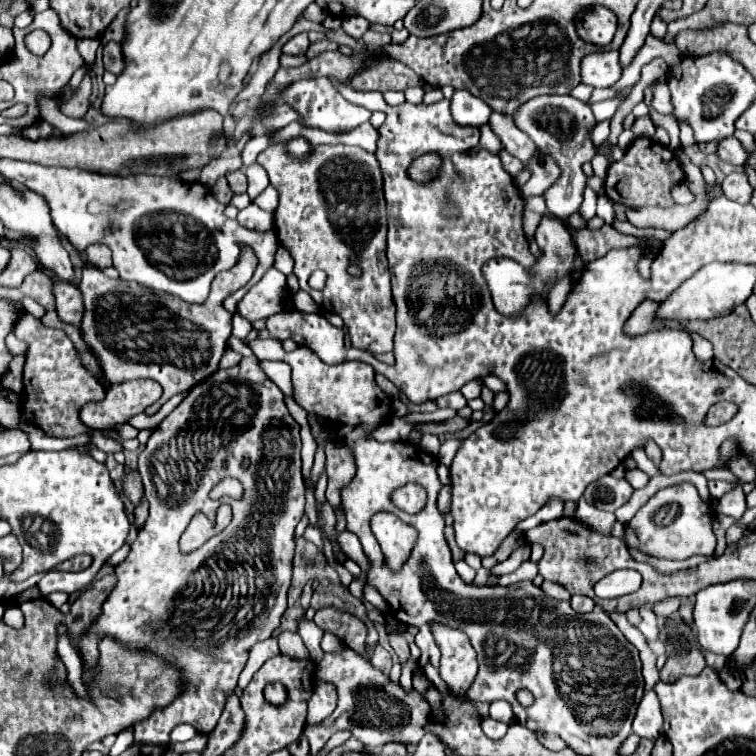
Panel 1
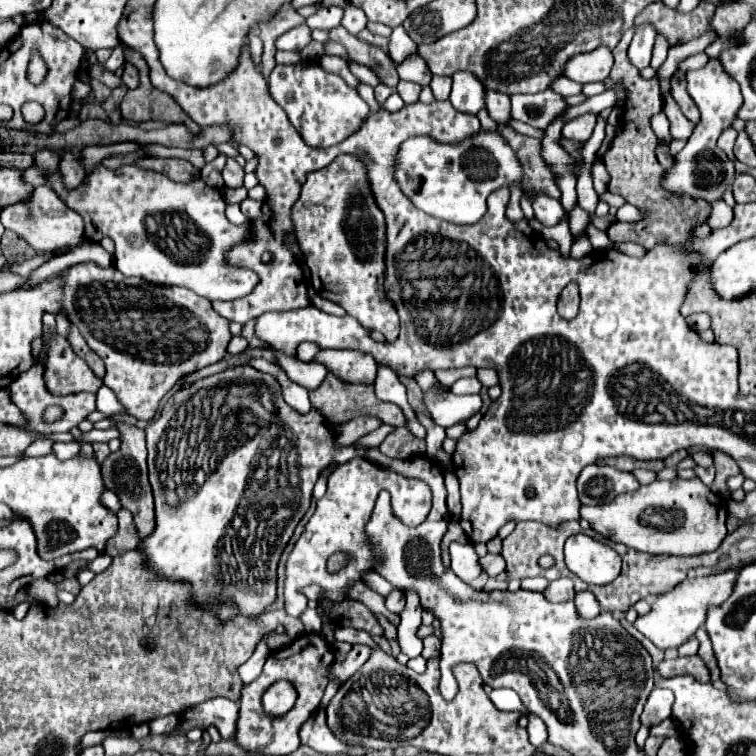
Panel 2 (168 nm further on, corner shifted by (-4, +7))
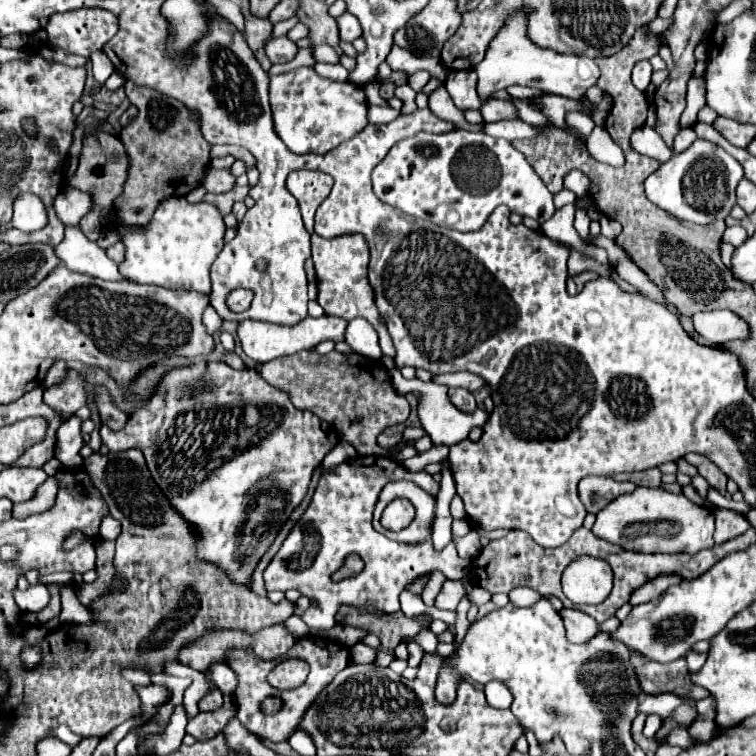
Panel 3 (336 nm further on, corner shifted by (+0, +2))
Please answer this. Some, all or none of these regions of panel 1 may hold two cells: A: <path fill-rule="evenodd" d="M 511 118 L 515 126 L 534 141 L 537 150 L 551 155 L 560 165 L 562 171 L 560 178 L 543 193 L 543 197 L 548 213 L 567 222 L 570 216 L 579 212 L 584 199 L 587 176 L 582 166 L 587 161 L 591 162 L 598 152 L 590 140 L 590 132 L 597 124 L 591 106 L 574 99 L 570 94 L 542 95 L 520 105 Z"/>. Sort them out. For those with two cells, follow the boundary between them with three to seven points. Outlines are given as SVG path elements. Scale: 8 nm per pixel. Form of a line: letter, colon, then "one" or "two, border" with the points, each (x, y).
A: one

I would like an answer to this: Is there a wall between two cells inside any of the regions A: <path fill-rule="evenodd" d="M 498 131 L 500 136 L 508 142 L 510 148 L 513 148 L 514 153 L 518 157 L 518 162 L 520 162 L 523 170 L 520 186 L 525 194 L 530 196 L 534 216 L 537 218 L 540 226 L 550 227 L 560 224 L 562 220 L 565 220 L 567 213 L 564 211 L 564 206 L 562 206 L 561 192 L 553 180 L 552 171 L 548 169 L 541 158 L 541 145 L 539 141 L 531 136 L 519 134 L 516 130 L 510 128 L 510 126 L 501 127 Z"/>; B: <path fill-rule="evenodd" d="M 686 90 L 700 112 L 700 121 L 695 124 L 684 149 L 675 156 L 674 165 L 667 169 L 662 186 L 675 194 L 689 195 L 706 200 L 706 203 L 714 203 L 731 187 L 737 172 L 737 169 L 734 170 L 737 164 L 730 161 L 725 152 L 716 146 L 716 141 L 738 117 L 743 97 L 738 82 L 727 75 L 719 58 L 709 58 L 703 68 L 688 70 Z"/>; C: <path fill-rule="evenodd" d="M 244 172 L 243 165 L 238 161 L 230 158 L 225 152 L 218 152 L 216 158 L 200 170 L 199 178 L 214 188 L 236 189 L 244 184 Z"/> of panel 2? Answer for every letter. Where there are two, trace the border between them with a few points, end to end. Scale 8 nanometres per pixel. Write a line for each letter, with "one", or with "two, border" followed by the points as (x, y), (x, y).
A: two, border (530, 197), (539, 193), (560, 199)
B: one
C: two, border (229, 157), (221, 170), (221, 177), (225, 187)

